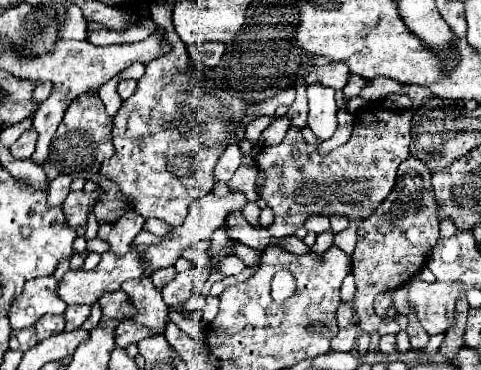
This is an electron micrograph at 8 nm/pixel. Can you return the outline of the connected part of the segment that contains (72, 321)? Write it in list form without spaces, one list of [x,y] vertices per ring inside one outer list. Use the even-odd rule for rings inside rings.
[[[67,306],[65,310],[65,316],[67,316],[67,326],[65,326],[65,332],[71,332],[71,330],[77,330],[81,324],[83,324],[83,318],[89,318],[91,314],[91,306]]]

